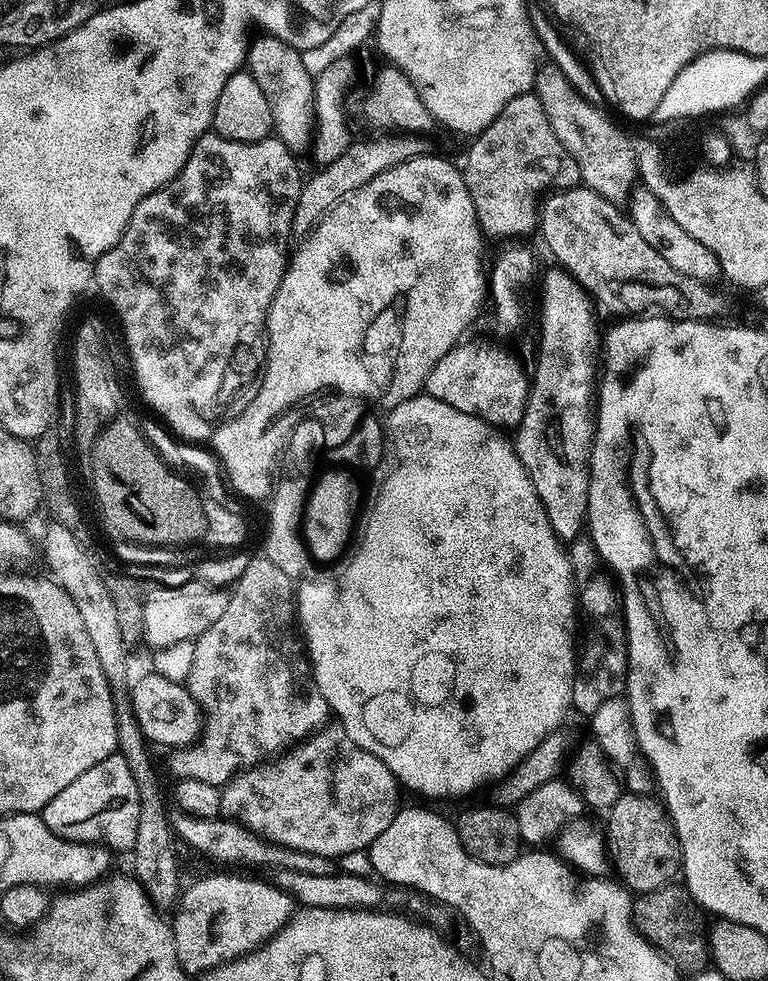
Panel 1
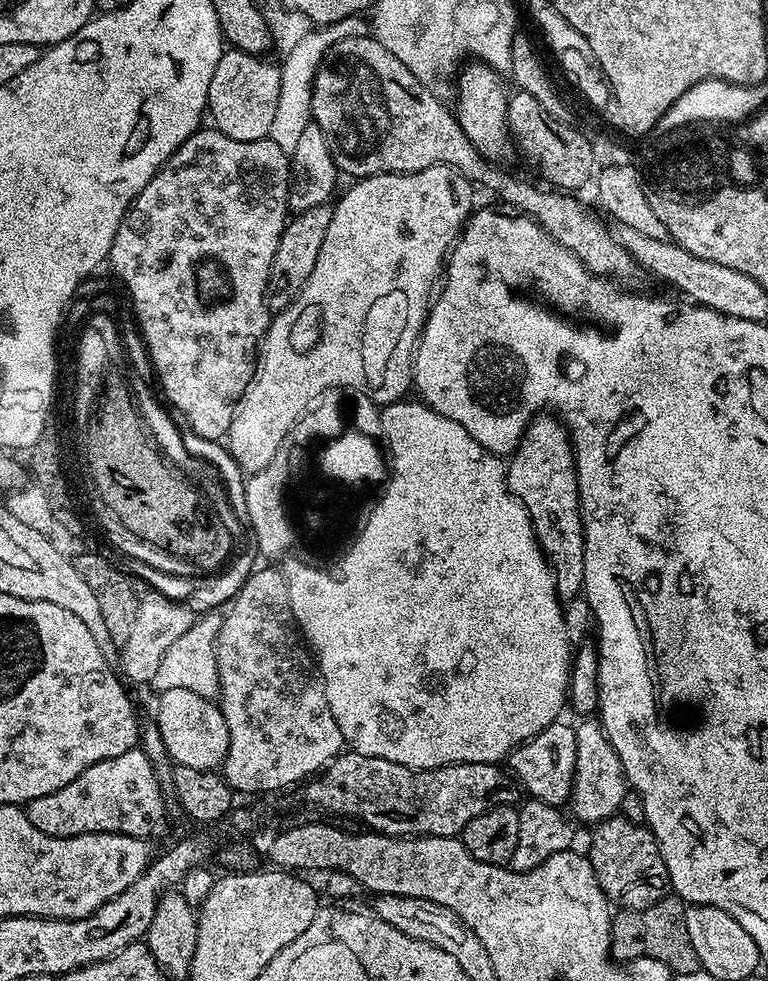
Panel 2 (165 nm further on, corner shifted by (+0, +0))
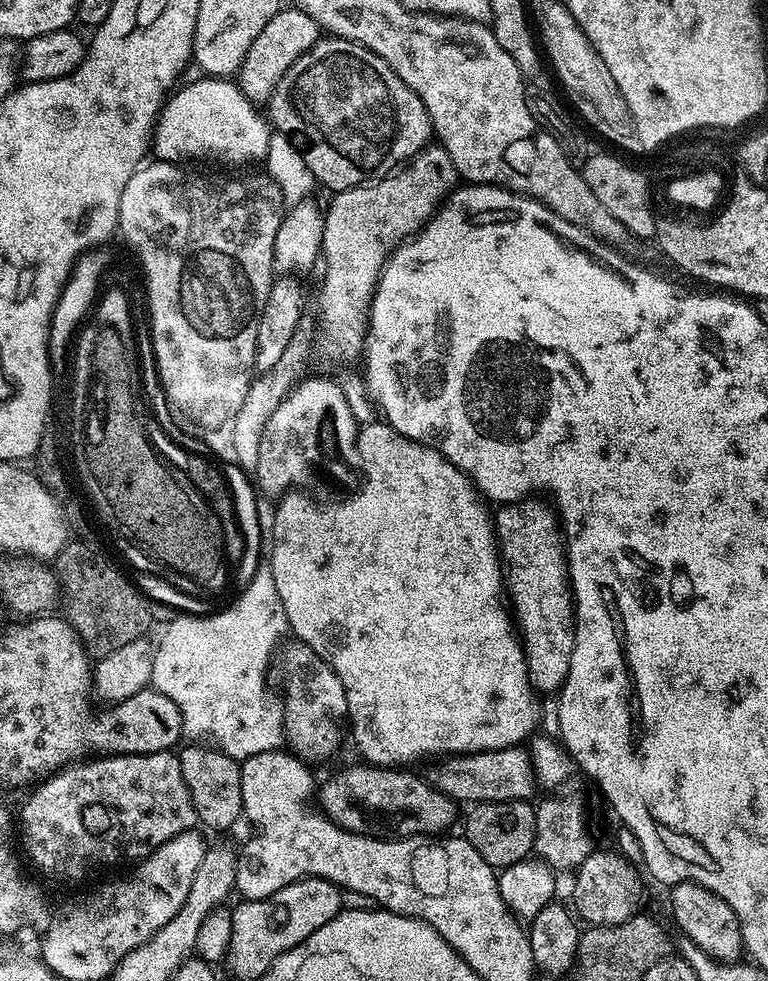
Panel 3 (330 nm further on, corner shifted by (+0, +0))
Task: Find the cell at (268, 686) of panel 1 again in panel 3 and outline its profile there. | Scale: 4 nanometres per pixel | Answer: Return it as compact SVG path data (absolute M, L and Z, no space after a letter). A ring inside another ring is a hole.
M285 639L279 645L278 656L279 654L280 680L284 683L283 739L292 755L301 760L324 760L327 756L334 755L339 750L340 743L346 740L346 690L342 682L338 682L338 674L334 674L331 666L301 640Z

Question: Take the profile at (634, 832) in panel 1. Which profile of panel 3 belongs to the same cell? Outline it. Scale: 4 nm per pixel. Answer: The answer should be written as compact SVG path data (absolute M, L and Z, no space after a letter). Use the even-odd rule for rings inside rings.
M594 850L574 872L576 885L572 888L572 900L576 903L575 915L588 926L621 924L637 915L641 911L640 903L644 900L645 877L642 872L640 877L640 872L637 865L615 850Z

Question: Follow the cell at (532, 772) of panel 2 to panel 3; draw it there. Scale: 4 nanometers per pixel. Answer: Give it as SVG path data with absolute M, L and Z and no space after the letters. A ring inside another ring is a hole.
M527 747L499 748L489 752L470 752L462 756L449 756L433 763L426 779L432 787L457 802L510 802L511 800L533 799L538 781L535 766L532 764L532 754Z

